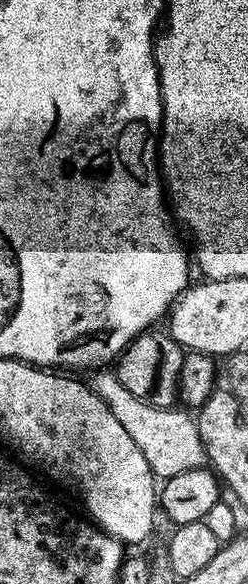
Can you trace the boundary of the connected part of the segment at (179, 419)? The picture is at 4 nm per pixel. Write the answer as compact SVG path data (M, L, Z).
M107 368L94 371L90 378L91 391L107 405L109 412L113 412L113 417L121 424L121 428L129 432L133 444L137 444L141 456L145 456L156 479L166 480L177 476L177 472L185 472L200 465L203 448L201 436L195 418L187 415L190 413L186 409L154 406L145 400L137 400L137 396L128 392L119 383L117 376Z

